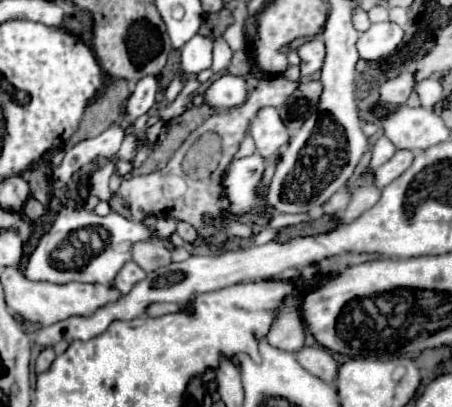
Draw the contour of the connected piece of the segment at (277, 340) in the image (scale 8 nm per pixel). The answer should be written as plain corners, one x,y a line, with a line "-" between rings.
297,296
285,298
281,310
277,312
277,318
273,320
273,326
267,334
267,342
279,350
297,354
303,348
305,338
305,326
297,314

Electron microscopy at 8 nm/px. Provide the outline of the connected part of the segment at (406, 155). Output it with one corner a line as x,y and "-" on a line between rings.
397,150
395,156
385,162
383,166
379,166
375,172
373,172
373,184
377,188
385,188
389,182
393,182
395,178
399,178
413,162
413,152
409,150

